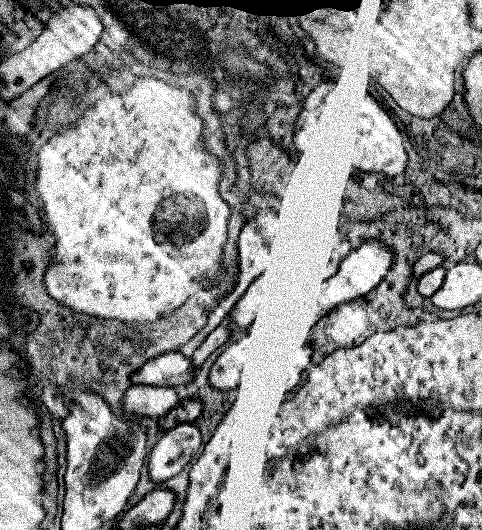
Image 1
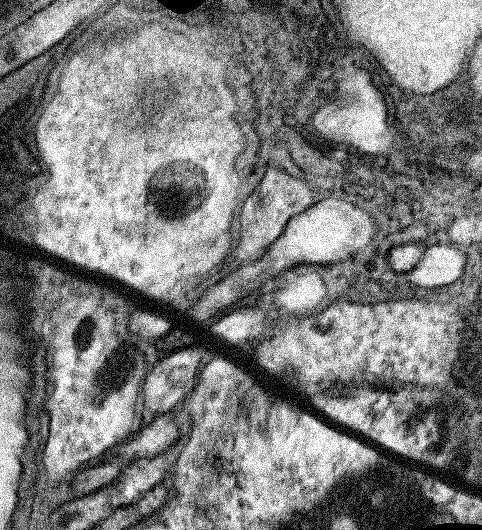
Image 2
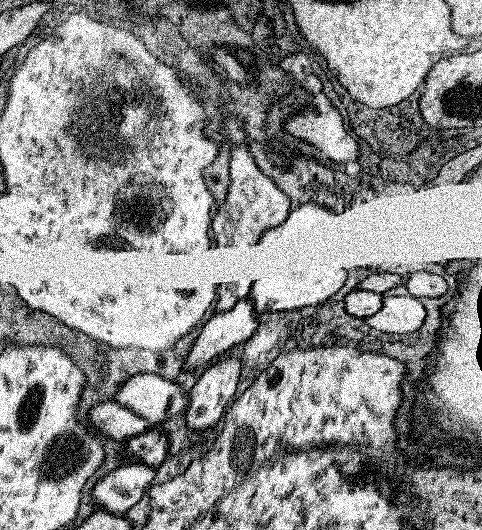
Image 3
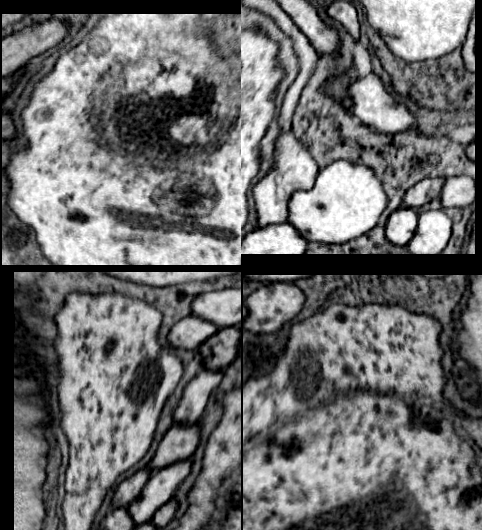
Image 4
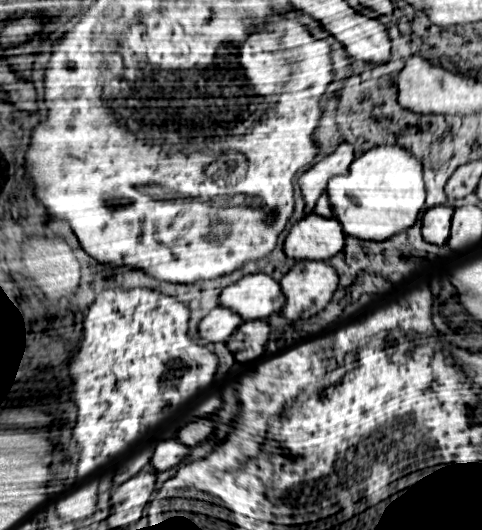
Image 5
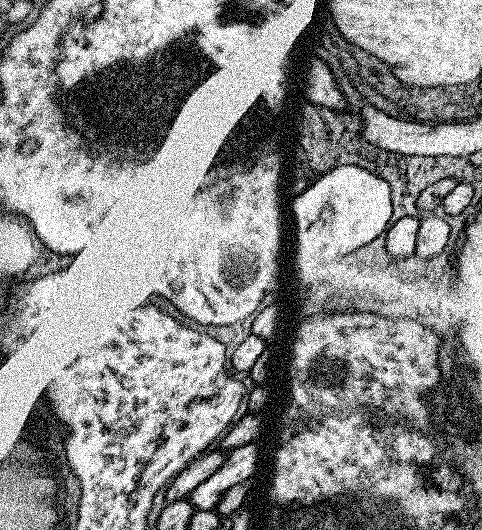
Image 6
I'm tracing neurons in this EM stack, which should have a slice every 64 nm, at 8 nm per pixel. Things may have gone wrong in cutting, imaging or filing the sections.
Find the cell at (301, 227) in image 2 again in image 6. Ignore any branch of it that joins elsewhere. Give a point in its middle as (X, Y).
(363, 206)

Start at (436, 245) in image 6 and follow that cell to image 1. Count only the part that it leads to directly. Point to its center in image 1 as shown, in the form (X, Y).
(465, 285)

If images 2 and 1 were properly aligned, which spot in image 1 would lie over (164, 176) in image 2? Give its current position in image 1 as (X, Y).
(166, 207)

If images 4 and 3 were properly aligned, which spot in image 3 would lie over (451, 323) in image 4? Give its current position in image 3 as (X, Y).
(412, 372)

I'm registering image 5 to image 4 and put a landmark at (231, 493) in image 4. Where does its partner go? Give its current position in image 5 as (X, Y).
(266, 438)

